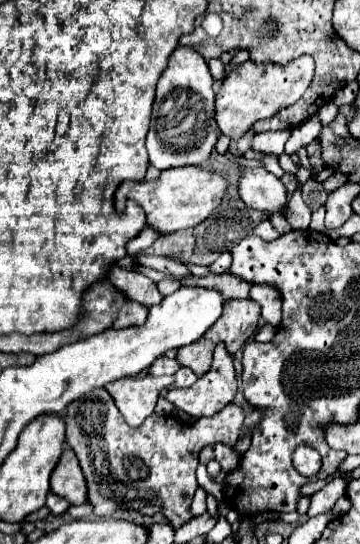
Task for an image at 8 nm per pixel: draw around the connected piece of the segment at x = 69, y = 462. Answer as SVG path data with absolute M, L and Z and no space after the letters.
M66 449L62 453L56 469L52 471L50 489L52 493L58 493L60 497L64 497L70 505L86 503L86 481L78 465L76 453L72 449Z

